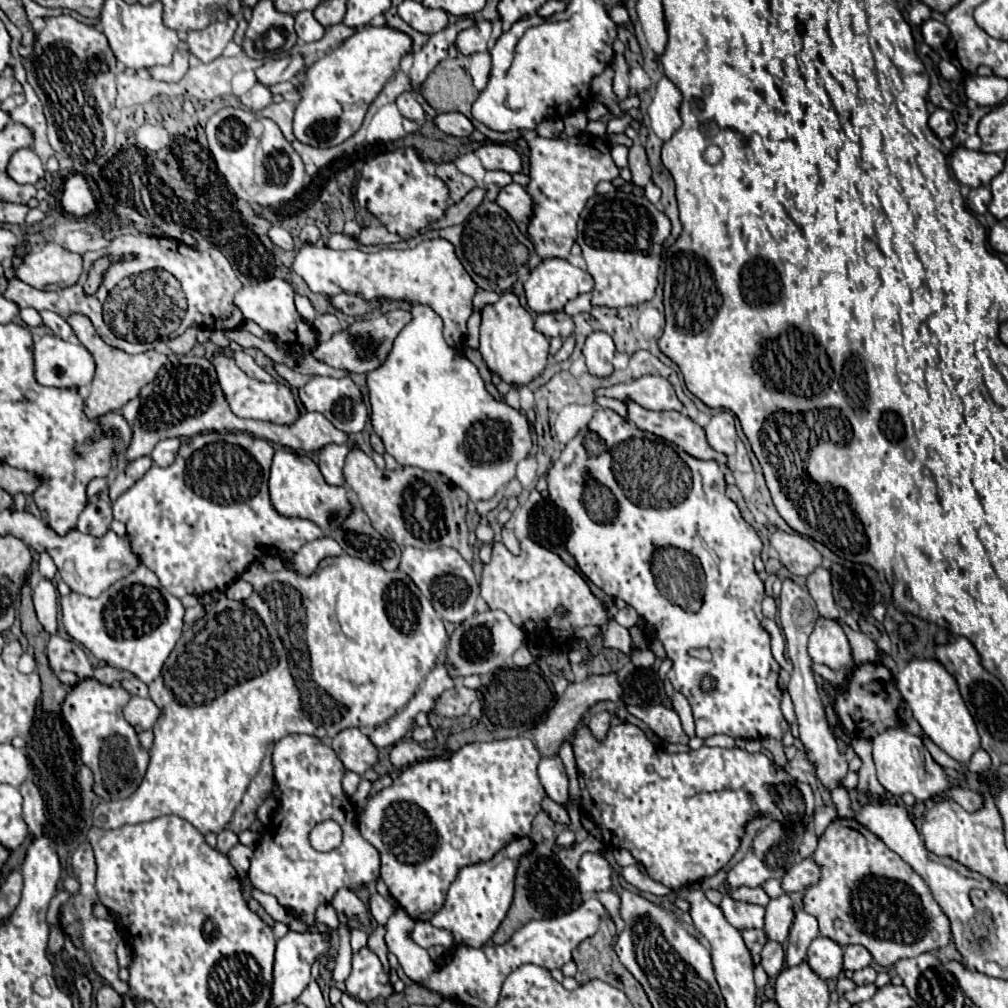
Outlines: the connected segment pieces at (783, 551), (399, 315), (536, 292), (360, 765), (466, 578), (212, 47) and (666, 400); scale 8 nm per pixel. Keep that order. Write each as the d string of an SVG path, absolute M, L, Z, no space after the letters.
M776 530L770 536L770 544L776 548L780 562L788 568L790 574L808 576L822 562L820 552L800 534L786 534Z
M396 308L396 310L390 310L386 314L380 314L380 316L374 316L374 318L364 318L364 320L356 320L352 322L346 330L342 332L336 332L330 340L326 342L320 342L312 356L320 362L326 362L328 366L332 368L340 368L340 370L346 370L348 374L368 374L376 368L380 368L386 358L390 356L390 350L392 350L392 344L396 340L396 336L400 334L400 330L412 320L410 312L408 310L402 310L402 308Z
M544 260L530 272L524 284L528 306L534 312L556 312L578 294L592 292L594 280L588 272L572 266L568 260Z
M346 728L330 740L330 746L338 752L346 770L364 774L368 768L380 762L380 754L370 738L360 728Z
M446 546L436 550L404 548L398 570L402 570L412 578L412 582L432 602L434 610L442 620L460 624L470 616L474 616L476 600L478 600L478 580L472 572L472 566L454 548L446 548Z
M228 18L222 22L214 22L204 30L188 32L186 42L188 42L190 54L200 62L212 62L222 54L224 46L232 40L236 26L238 26L236 18Z
M642 376L626 384L616 384L604 390L606 396L616 400L632 400L648 410L682 410L672 384L662 376Z

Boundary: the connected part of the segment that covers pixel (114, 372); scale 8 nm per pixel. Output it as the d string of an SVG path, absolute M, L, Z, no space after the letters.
M74 314L68 318L68 324L72 326L76 338L92 352L94 360L96 360L96 376L92 380L92 386L90 386L90 396L86 398L84 402L84 414L94 420L94 418L100 418L108 412L116 412L120 410L126 402L138 398L138 392L150 384L150 380L154 380L154 376L158 374L158 370L168 362L168 358L156 350L148 350L148 352L142 352L142 354L126 354L118 348L112 348L110 344L106 344L94 330L92 322L86 318L86 316L80 316L80 314Z

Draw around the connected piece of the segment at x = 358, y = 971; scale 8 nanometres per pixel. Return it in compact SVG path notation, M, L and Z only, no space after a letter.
M368 948L352 954L352 972L346 980L346 992L362 1002L370 1002L380 996L388 998L394 992L392 986L388 986L388 976L382 972L378 956Z

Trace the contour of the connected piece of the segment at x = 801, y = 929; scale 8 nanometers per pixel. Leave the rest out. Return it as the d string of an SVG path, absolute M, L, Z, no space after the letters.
M804 910L796 912L794 924L790 928L788 944L786 944L786 966L794 968L804 962L810 942L818 936L818 922L814 916L806 914Z

